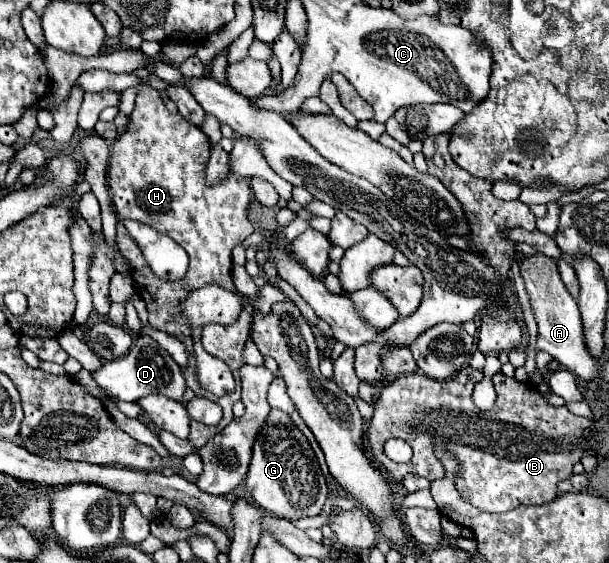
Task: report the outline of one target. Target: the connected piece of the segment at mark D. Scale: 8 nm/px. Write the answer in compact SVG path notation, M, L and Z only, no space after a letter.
M147 335L135 337L131 351L121 359L105 363L97 373L93 373L93 379L105 393L115 395L121 401L137 401L147 395L165 395L169 399L183 401L185 389L187 389L181 367L171 359L171 355L155 339Z

